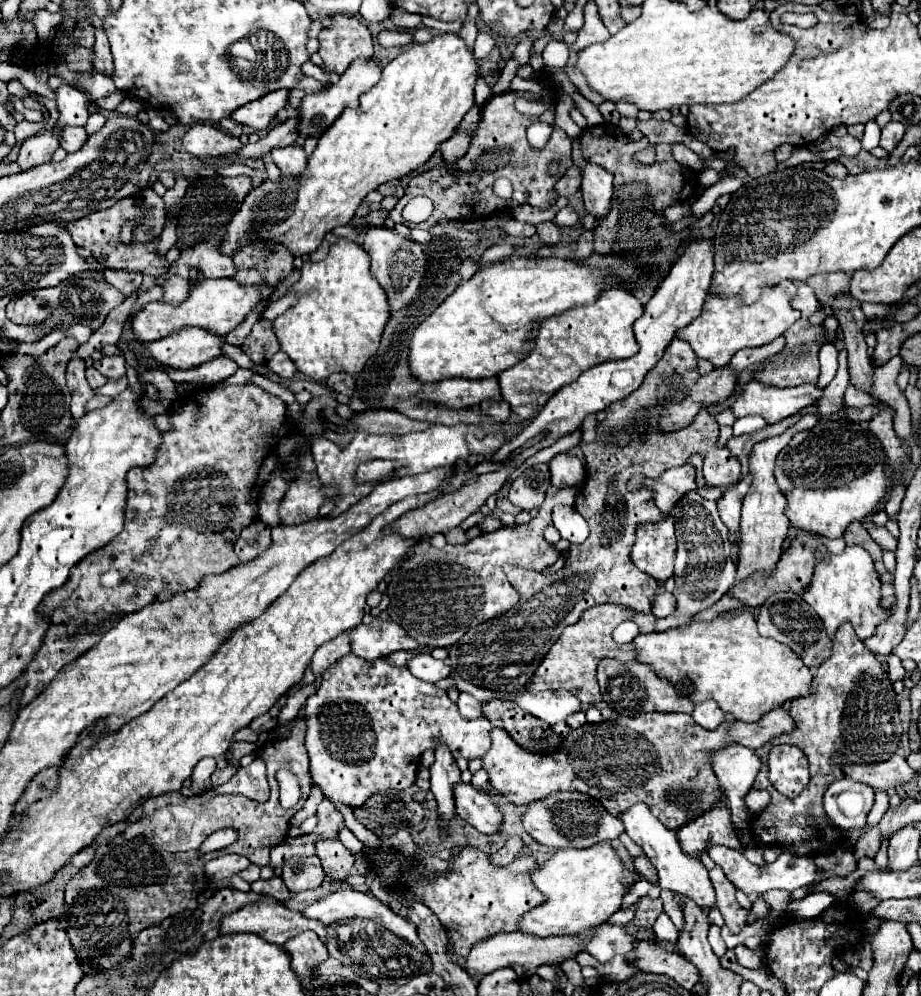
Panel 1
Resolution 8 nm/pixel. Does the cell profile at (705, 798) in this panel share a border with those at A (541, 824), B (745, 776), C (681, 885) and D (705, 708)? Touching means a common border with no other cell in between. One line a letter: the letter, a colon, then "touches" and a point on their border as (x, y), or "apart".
A: touches (581, 793)
B: touches (714, 771)
C: touches (652, 814)
D: touches (705, 728)

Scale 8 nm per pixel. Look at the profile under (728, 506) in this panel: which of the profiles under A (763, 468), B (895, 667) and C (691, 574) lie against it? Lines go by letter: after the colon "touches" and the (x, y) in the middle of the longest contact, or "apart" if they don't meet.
A: touches (742, 501)
B: apart
C: touches (722, 519)

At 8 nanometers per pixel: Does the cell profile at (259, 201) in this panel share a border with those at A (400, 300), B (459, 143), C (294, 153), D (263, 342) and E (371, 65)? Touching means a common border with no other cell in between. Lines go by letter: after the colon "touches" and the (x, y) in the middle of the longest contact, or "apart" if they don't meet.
A: apart
B: touches (447, 138)
C: touches (297, 174)
D: apart
E: touches (358, 105)

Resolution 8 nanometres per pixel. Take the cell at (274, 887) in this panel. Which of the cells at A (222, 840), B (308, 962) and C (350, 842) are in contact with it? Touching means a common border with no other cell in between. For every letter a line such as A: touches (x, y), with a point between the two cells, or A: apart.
A: apart
B: apart
C: apart

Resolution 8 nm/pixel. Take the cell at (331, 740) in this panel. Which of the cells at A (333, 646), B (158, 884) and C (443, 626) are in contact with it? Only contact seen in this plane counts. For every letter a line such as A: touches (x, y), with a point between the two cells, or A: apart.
A: touches (335, 662)
B: touches (307, 751)
C: apart

